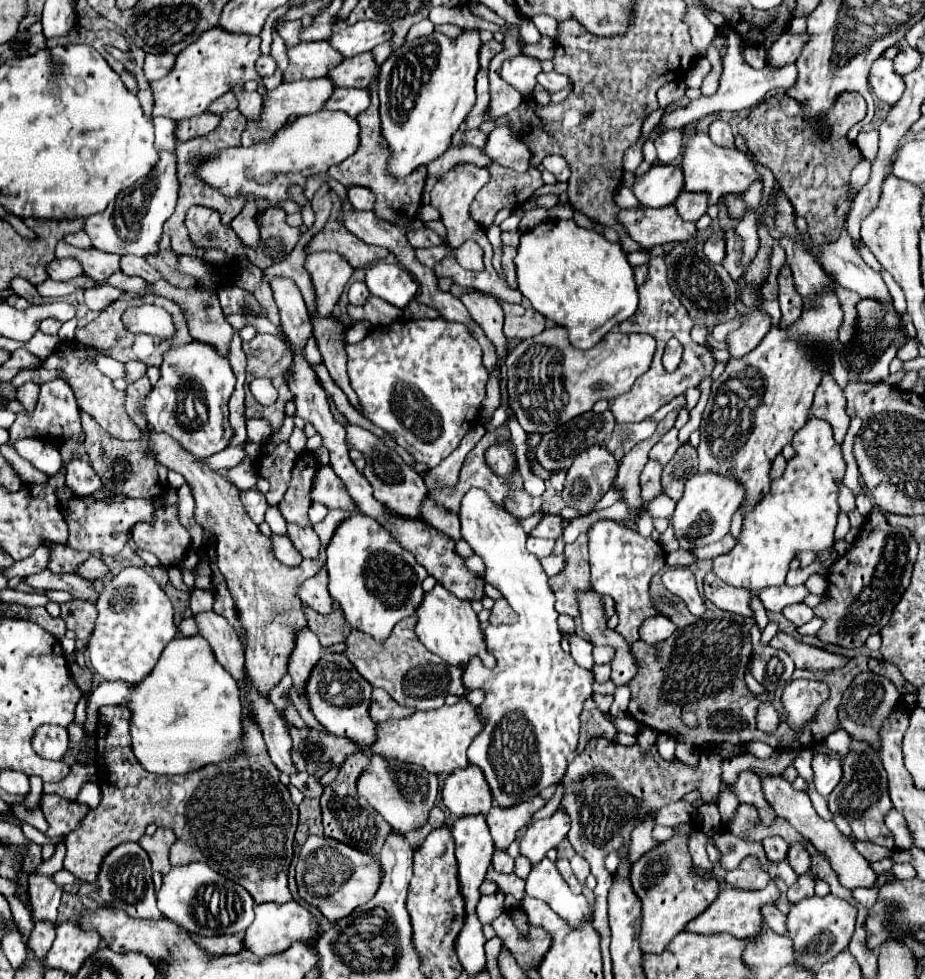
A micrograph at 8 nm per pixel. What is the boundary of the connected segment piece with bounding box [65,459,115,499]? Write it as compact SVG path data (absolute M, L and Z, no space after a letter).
M73 459L67 463L67 487L75 493L75 495L93 495L97 491L101 491L105 497L113 499L115 493L109 491L103 481L99 479L99 475L93 471L93 467L83 461L83 459Z

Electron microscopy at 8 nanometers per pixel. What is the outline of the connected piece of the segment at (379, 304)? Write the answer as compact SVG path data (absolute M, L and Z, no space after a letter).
M369 295L369 299L365 301L365 307L347 305L347 313L355 321L367 319L373 325L389 325L389 323L393 323L395 319L399 319L403 315L401 309L389 305L387 301L383 301L383 299L375 297L375 295Z

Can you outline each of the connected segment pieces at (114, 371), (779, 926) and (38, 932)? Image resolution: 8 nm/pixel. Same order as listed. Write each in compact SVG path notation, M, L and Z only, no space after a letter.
M97 355L93 361L91 361L103 375L107 375L109 379L119 379L119 377L125 377L123 375L123 363L111 359L111 357L103 357L103 355Z
M775 905L763 907L763 917L765 917L765 921L769 923L769 927L771 927L775 933L787 935L787 931L785 931L785 919L787 919L787 915L783 915Z
M51 921L35 923L35 929L33 929L31 937L27 939L27 945L35 953L37 959L45 959L45 955L49 953L49 947L53 943L53 935L55 935L55 923L51 923Z

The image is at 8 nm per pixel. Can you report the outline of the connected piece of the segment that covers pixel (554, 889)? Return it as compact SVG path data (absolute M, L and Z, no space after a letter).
M545 857L535 863L525 879L527 893L535 899L545 901L557 915L567 919L569 925L579 925L589 917L589 903L583 895L573 895L569 885L563 881L555 865Z

